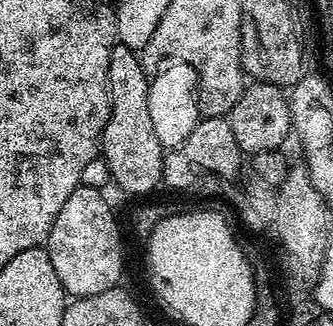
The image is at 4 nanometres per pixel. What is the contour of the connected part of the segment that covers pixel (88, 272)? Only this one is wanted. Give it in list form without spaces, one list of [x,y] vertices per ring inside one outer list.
[[[79,185],[64,201],[64,209],[60,209],[44,244],[52,257],[52,269],[56,269],[56,277],[60,277],[60,285],[70,297],[104,293],[123,282],[118,219],[109,201],[96,188],[86,186]]]

